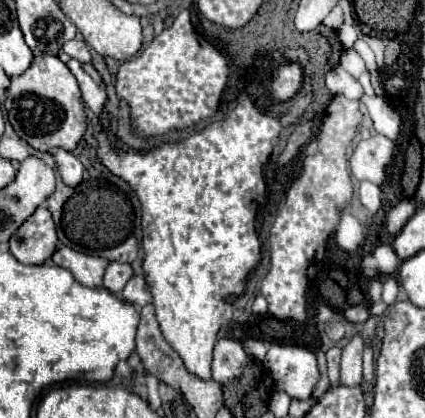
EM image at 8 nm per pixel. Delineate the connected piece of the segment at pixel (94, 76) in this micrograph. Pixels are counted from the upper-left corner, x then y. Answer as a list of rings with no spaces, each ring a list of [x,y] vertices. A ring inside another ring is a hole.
[[[71,59],[71,61],[67,63],[67,67],[69,67],[69,71],[75,75],[79,87],[81,87],[85,105],[87,105],[93,113],[105,117],[105,113],[103,113],[103,105],[107,103],[105,83],[103,83],[101,75],[95,71],[95,67],[89,65],[89,63],[83,65],[83,63],[79,63],[77,59]]]

